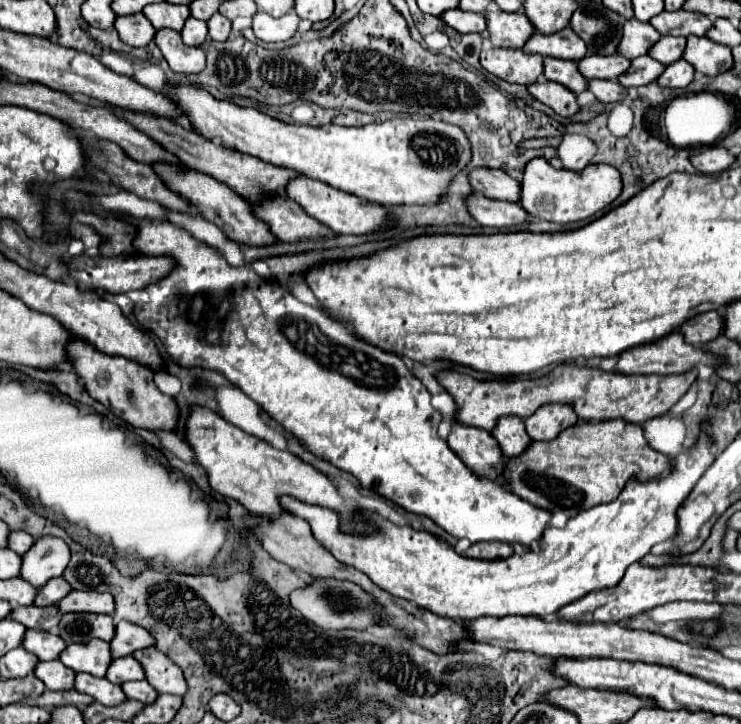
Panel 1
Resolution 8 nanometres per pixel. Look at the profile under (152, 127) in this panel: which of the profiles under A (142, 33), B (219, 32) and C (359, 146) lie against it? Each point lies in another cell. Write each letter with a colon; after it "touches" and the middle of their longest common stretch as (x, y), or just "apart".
A: apart
B: apart
C: touches (238, 150)

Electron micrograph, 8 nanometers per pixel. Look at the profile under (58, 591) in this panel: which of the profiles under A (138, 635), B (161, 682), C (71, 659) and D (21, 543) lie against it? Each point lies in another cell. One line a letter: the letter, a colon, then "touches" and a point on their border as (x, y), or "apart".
A: apart
B: apart
C: apart
D: apart

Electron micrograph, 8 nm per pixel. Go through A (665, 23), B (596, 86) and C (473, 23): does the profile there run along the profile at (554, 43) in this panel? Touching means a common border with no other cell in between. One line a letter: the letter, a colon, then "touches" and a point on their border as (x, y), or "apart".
A: apart
B: apart
C: apart

